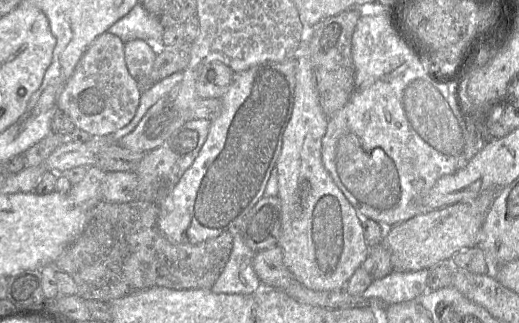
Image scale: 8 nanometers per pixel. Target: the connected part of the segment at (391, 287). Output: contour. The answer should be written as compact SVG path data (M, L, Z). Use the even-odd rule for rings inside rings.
M428 269L392 271L381 279L373 280L362 297L378 298L386 305L410 301L428 291L428 273Z

